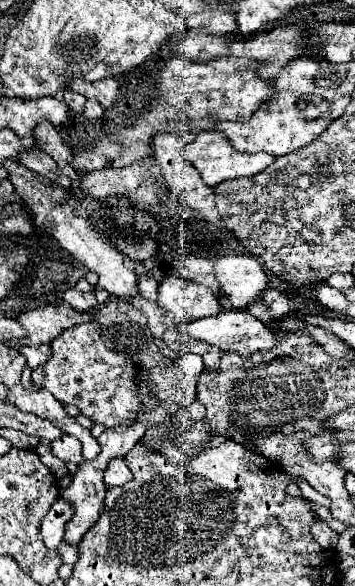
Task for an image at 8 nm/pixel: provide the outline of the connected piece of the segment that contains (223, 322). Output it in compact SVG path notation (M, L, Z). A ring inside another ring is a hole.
M222 311L222 315L214 315L214 317L198 319L198 321L188 323L188 325L180 325L180 329L188 331L194 339L206 341L206 343L216 345L224 351L234 351L240 355L250 355L250 353L270 349L276 345L274 333L262 321L258 321L254 315L250 315L246 311Z

